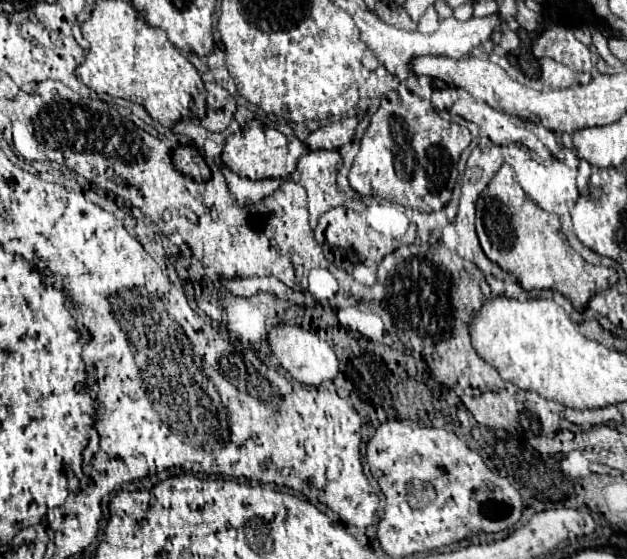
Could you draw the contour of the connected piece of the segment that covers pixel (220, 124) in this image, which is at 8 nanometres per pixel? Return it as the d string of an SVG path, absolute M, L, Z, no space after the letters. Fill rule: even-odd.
M206 82L206 116L202 118L202 126L210 132L222 132L230 126L234 110L236 110L236 102L234 98L228 94L228 90L224 90L220 84L216 82Z

